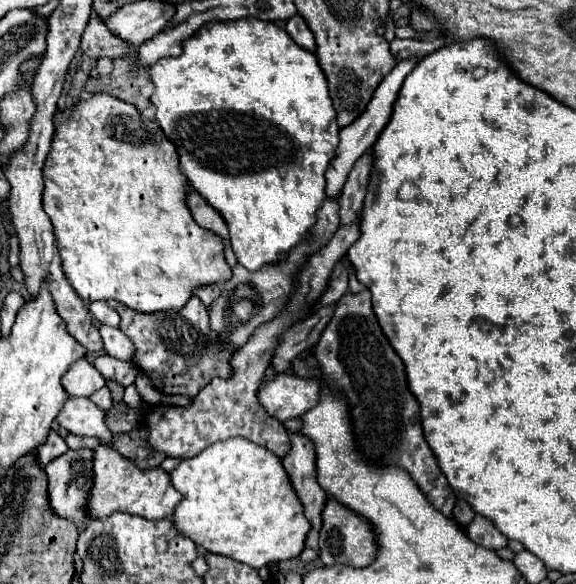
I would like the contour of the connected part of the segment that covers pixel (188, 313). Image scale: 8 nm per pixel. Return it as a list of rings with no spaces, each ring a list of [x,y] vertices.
[[[190,298],[180,310],[162,310],[142,314],[122,306],[120,302],[108,302],[120,314],[120,330],[134,344],[134,366],[142,370],[152,386],[162,394],[182,394],[194,398],[198,390],[210,384],[212,378],[226,378],[232,374],[230,358],[218,358],[214,354],[214,338],[210,338],[208,310],[200,298]]]

